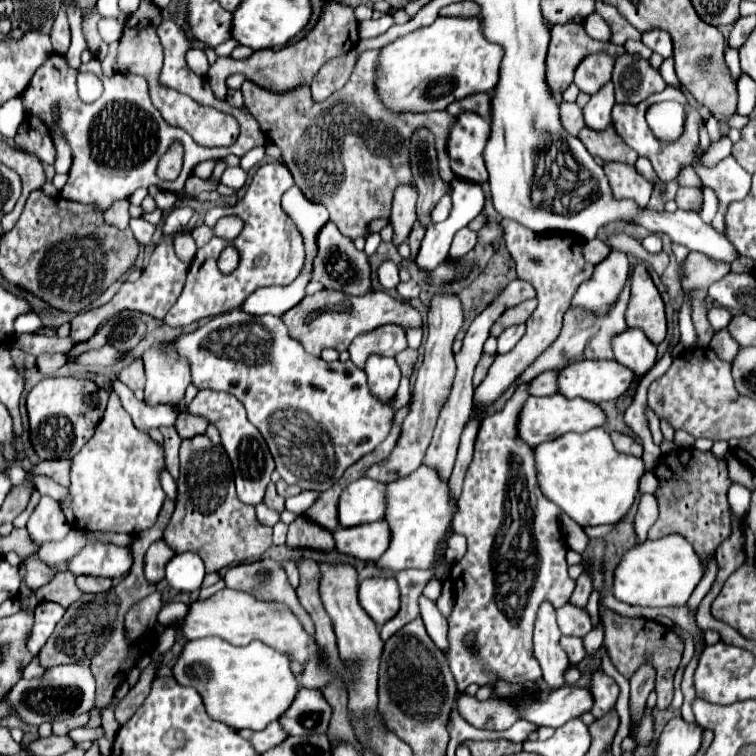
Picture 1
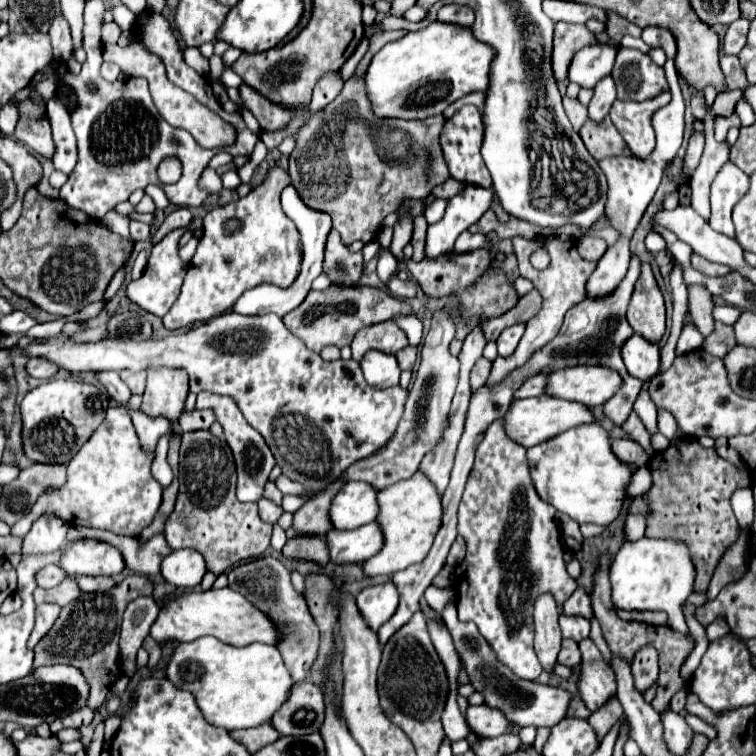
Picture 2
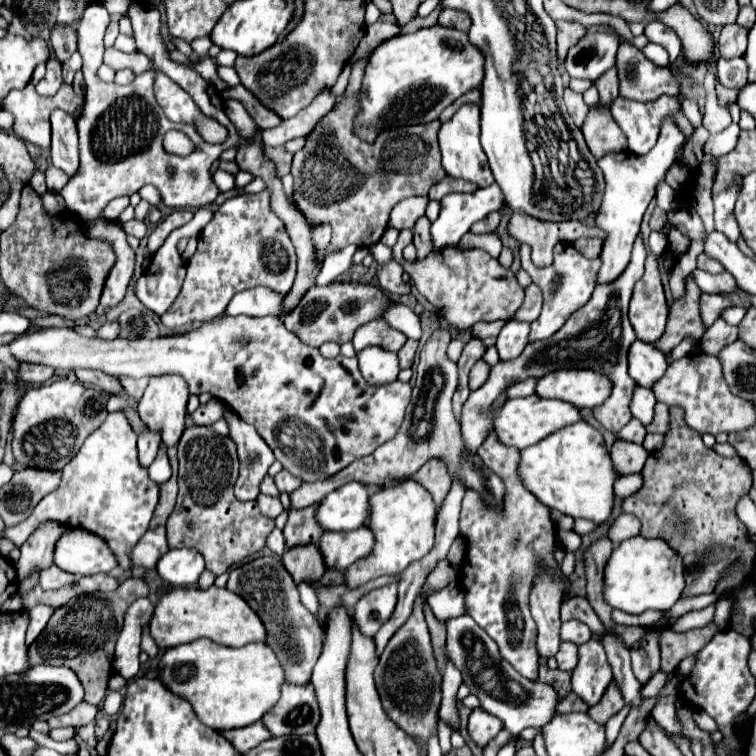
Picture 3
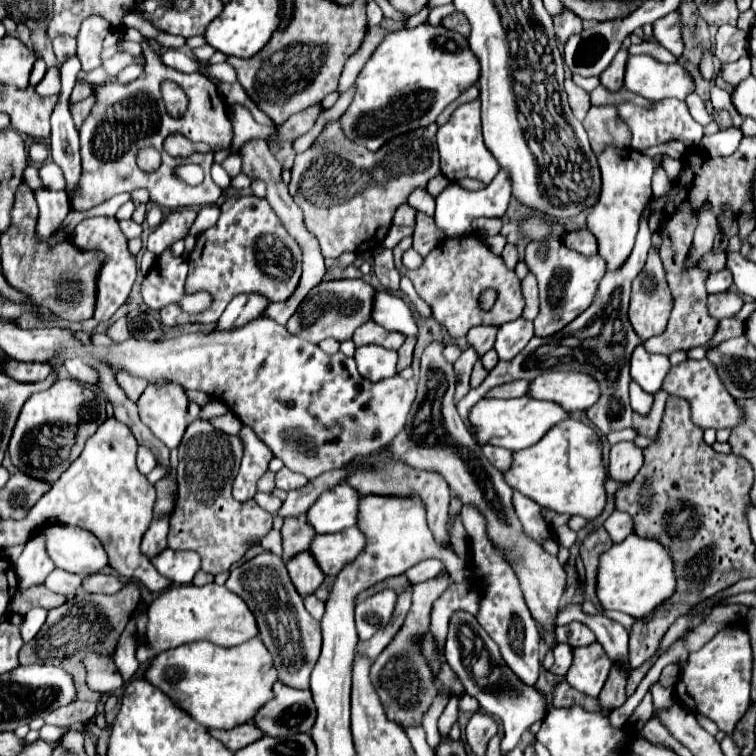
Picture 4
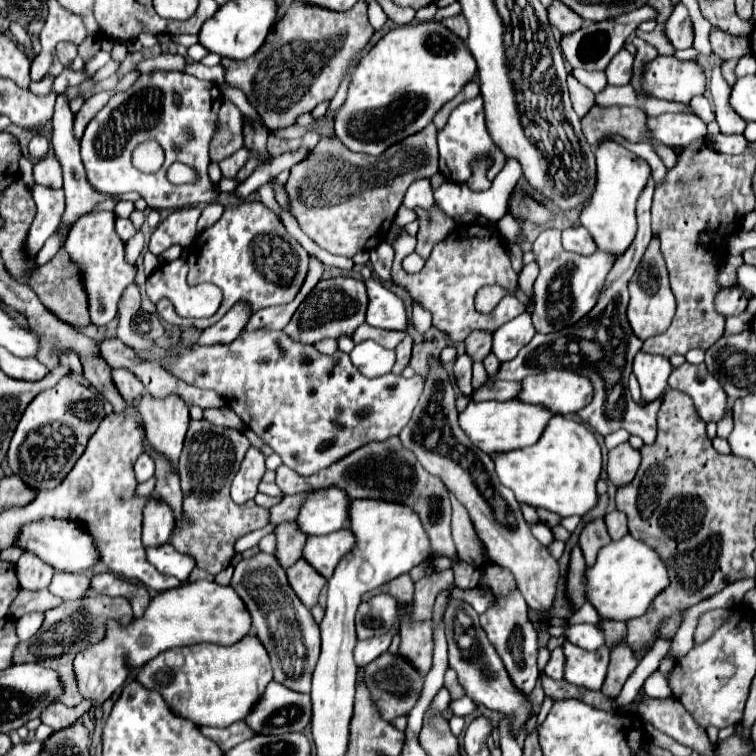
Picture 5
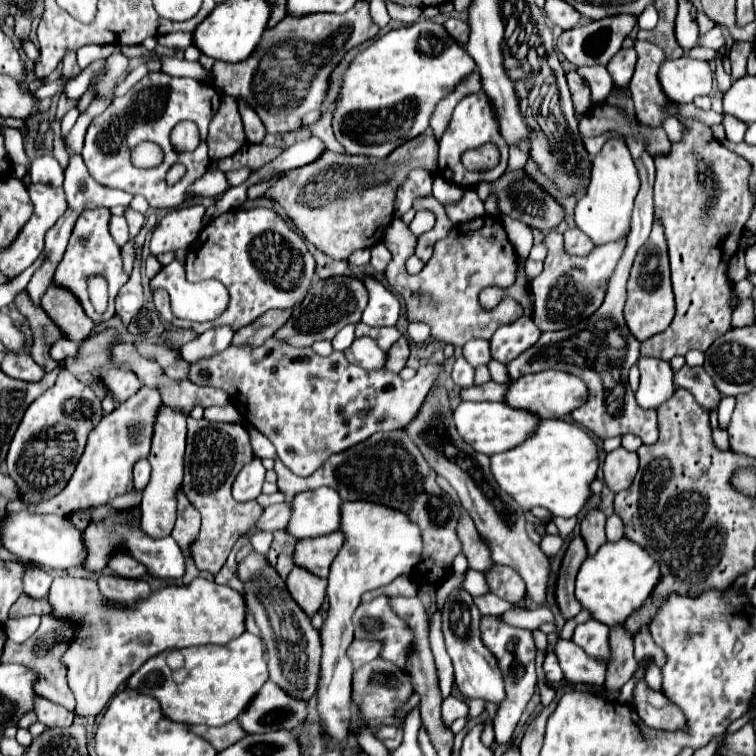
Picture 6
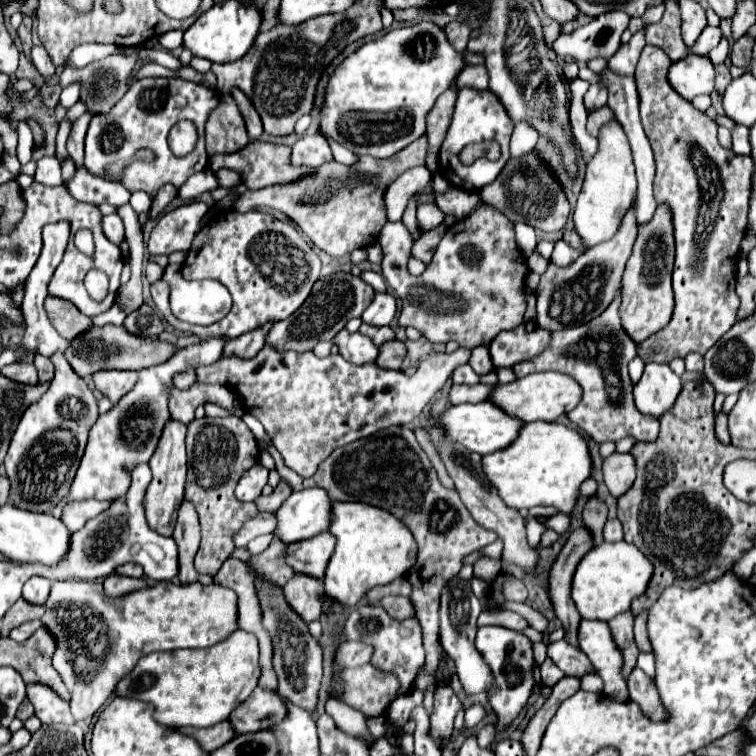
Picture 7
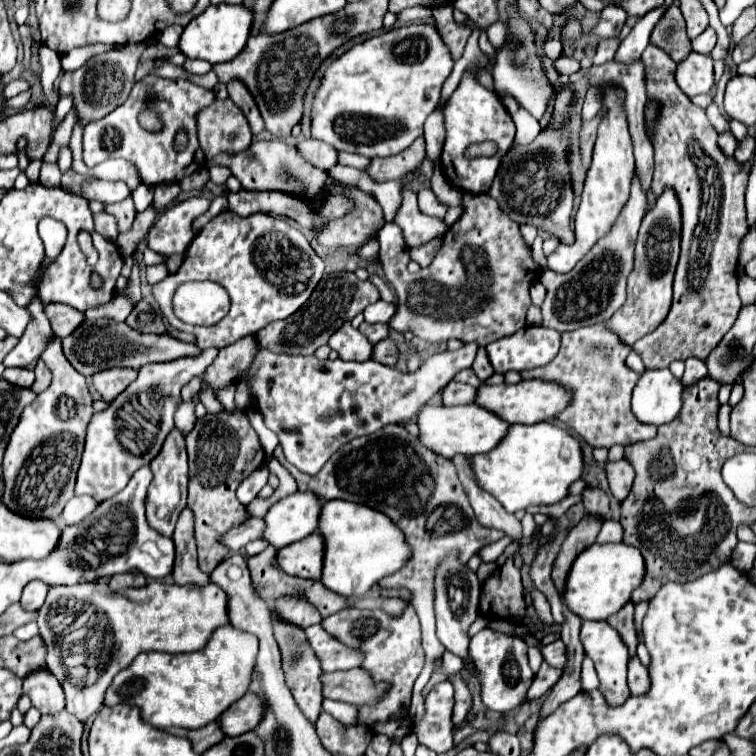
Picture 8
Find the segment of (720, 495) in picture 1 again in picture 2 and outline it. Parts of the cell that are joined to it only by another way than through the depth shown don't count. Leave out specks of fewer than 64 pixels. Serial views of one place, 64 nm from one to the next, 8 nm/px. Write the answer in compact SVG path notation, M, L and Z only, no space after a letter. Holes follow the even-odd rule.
M680 430L670 440L666 450L670 452L658 454L656 466L654 456L650 458L648 470L652 476L652 486L646 494L632 500L628 512L646 514L648 538L668 538L688 546L696 570L694 592L706 592L724 552L740 536L740 526L734 518L730 498L734 490L750 486L750 474L744 466L726 462L716 454L714 448L702 448L696 438Z

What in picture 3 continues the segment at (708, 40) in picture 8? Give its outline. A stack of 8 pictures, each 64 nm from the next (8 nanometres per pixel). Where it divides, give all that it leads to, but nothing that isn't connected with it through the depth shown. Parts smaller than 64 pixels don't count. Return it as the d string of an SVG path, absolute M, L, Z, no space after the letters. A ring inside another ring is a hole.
M738 24L722 26L720 38L718 38L718 54L722 58L744 56L746 42L748 42L748 30L746 28L742 28Z

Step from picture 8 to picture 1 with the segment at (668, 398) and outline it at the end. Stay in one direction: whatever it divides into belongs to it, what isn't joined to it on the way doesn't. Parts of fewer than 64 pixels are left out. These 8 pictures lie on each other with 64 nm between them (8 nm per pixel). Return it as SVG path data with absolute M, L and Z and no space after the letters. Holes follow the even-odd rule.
M628 328L612 340L616 360L630 368L636 378L642 378L656 364L656 346L638 328Z

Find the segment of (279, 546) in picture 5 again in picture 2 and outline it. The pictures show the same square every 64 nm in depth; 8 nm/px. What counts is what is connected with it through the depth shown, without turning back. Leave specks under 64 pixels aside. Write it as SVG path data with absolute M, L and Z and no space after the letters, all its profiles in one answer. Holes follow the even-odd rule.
M344 482L328 486L316 498L308 500L300 510L296 510L292 526L286 530L286 536L326 536L326 532L332 528L332 524L328 524L328 504L342 484Z

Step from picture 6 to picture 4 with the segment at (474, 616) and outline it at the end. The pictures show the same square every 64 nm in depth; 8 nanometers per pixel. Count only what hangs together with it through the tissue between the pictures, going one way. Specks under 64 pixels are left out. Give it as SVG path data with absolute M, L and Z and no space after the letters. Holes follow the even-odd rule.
M468 612L452 614L446 640L446 660L450 668L458 674L460 682L464 684L466 694L474 696L490 716L502 720L504 724L502 754L510 752L518 744L522 732L530 728L530 724L544 718L546 714L544 696L534 686L526 686L524 682L518 680L518 676L504 664L496 642L492 642L492 638L480 628L480 624L472 614Z

